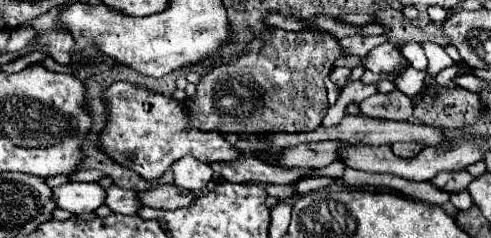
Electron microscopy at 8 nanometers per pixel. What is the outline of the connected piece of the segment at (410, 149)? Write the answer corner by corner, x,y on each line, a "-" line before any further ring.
396,143
390,147
394,155
400,155
400,157
414,157
416,153
420,153
422,145
416,145
416,143

